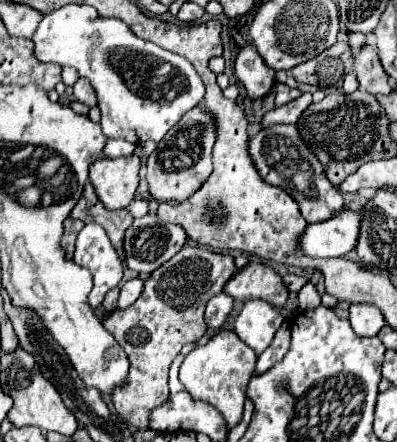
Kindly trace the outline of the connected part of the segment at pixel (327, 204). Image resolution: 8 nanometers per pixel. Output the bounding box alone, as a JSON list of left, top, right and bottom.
[249,125,343,223]

